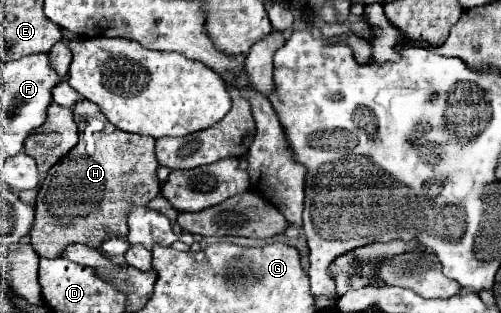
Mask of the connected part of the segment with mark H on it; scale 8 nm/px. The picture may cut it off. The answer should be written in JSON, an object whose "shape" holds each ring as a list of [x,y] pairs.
{"shape":[[[86,99],[76,103],[72,111],[80,141],[42,181],[36,197],[36,217],[30,229],[30,243],[36,253],[46,259],[60,257],[64,249],[74,243],[100,247],[112,237],[126,239],[126,209],[130,209],[132,203],[146,205],[160,193],[154,137],[116,129],[98,105]]]}

